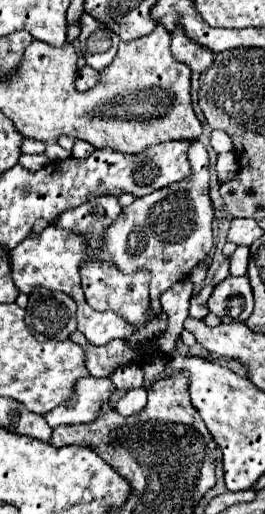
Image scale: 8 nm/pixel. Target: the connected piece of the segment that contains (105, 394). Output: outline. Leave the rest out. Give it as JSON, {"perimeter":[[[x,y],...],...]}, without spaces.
{"perimeter":[[[80,378],[80,382],[76,382],[76,394],[68,402],[56,406],[56,410],[50,410],[50,414],[44,418],[52,428],[60,424],[94,422],[100,416],[102,402],[106,402],[112,392],[114,386],[110,378]]]}

